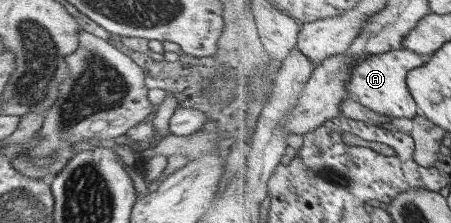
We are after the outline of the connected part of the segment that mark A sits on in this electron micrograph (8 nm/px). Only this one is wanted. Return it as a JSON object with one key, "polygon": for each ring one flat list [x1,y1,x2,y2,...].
{"polygon":[[405,48,383,54,373,54,364,61,357,60,351,72,351,81,348,83,351,99,374,112,388,116,393,121,399,118,413,120,421,112,409,91,408,76,413,69,423,66,428,60,429,57]]}

